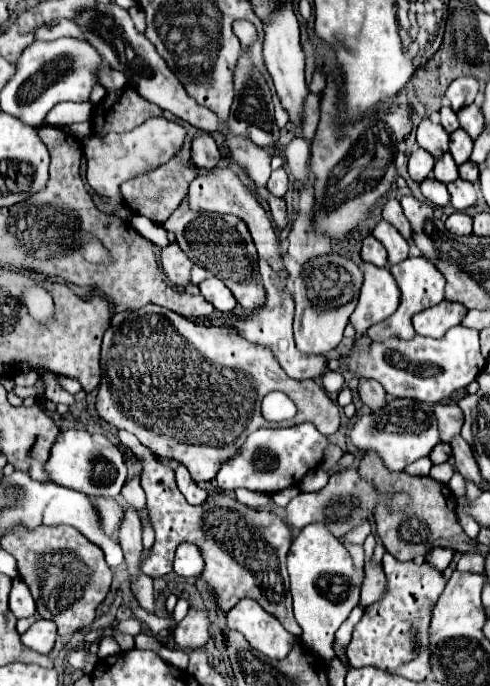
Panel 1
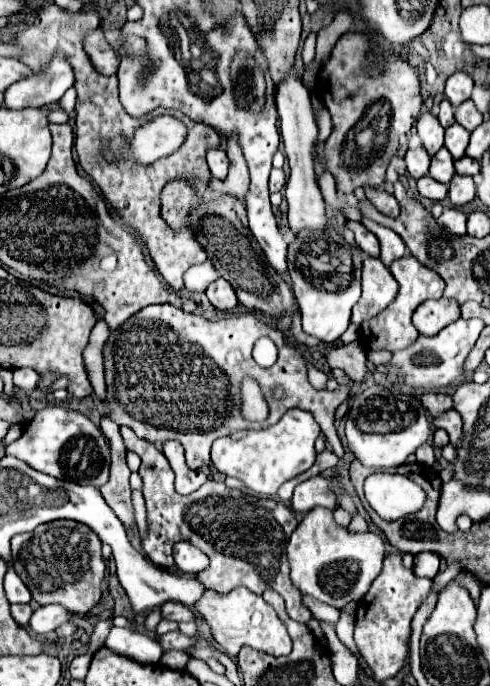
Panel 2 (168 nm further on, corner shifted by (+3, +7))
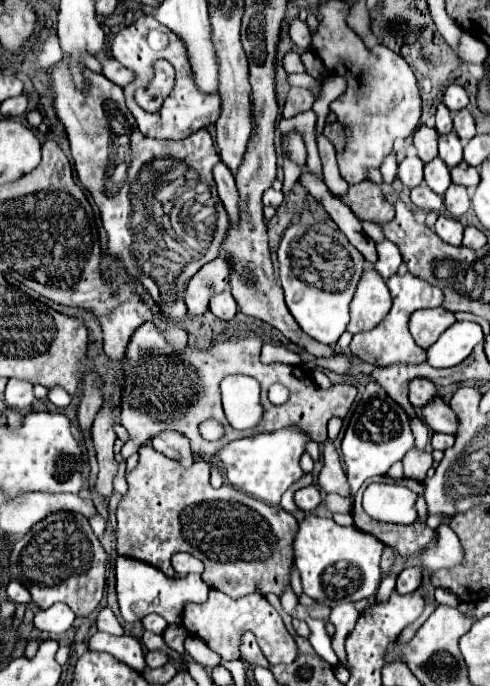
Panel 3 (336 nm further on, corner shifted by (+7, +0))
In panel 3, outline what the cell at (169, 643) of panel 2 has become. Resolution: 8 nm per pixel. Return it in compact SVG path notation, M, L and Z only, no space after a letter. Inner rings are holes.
M149 651L149 653L145 655L145 663L147 663L147 667L151 667L151 669L163 667L167 661L169 661L169 657L167 657L163 651Z

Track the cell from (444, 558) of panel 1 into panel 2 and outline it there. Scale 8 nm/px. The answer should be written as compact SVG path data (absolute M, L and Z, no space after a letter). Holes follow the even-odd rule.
M433 552L417 554L417 562L413 564L413 570L415 570L417 576L435 578L435 574L439 572L439 556L433 554Z

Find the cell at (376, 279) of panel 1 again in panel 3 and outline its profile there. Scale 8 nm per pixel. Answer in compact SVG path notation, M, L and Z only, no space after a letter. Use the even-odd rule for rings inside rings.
M367 263L349 307L351 321L347 323L347 331L355 335L377 327L377 323L389 313L389 309L391 309L391 293L383 277L379 277L377 271Z

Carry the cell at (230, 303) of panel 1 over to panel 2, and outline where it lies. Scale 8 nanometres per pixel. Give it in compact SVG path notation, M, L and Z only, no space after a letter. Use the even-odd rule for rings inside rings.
M223 278L211 282L211 284L207 286L207 292L205 292L205 294L207 294L207 298L211 300L211 304L213 304L215 308L219 308L219 310L231 310L231 308L235 308L235 304L237 304L235 290L233 290L231 284L229 284L227 280L223 280Z

